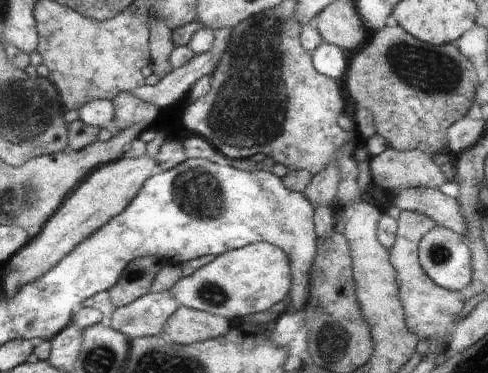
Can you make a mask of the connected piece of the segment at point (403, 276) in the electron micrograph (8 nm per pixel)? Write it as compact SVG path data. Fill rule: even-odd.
M401 211L399 219L396 220L396 241L390 252L390 261L394 266L398 287L400 288L401 304L404 308L406 325L412 333L416 334L419 341L429 342L431 349L440 345L445 347L447 338L458 320L460 313L464 310L466 298L460 291L450 291L435 284L425 274L418 259L418 244L434 226L434 222L421 213L413 211Z

